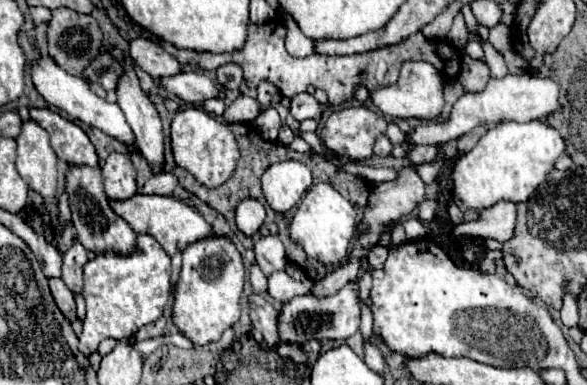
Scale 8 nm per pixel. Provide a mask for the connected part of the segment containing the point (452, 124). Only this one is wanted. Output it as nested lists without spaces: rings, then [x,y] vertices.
[[[507,74],[503,78],[491,78],[483,92],[463,94],[453,104],[449,120],[421,122],[419,126],[411,128],[411,132],[405,136],[405,140],[401,144],[393,146],[391,156],[393,158],[407,158],[409,148],[415,148],[417,144],[431,144],[431,146],[447,144],[449,140],[457,140],[457,138],[469,134],[475,126],[481,126],[481,124],[489,126],[489,124],[499,124],[505,120],[515,120],[515,122],[541,120],[559,108],[557,96],[559,96],[559,86],[551,78],[537,78],[531,74]]]

